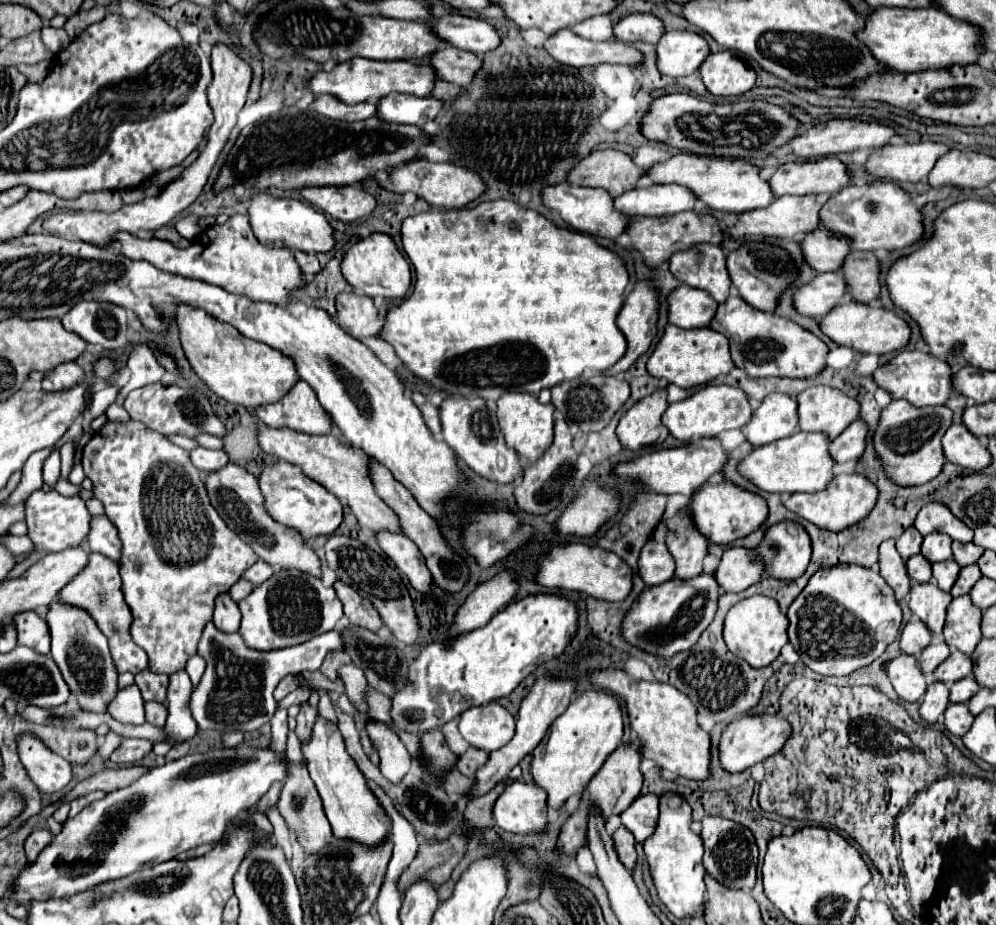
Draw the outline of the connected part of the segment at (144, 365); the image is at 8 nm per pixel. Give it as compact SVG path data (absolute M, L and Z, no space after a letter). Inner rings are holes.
M137 344L127 360L127 366L131 370L131 380L119 390L118 400L125 399L131 390L141 388L149 382L157 382L161 380L161 376L165 374L165 370L161 370L159 362L155 360L153 352L149 350L147 344Z

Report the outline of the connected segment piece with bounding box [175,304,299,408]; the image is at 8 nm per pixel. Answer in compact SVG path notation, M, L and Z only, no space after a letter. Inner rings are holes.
M177 304L175 322L181 334L181 346L195 374L221 398L245 408L265 406L281 400L299 380L295 364L279 350L255 342L237 332L231 324L219 322L201 308Z

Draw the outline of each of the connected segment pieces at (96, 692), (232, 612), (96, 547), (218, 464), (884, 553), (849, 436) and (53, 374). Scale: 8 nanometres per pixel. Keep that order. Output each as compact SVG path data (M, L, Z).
M59 598L49 604L47 624L51 634L51 656L57 662L67 686L79 696L81 710L105 712L107 704L117 694L117 672L109 654L107 638L97 628L87 610L81 610L79 606L69 606Z
M221 594L217 598L213 624L217 626L217 630L221 630L225 634L233 634L239 630L239 622L241 622L241 614L239 614L237 602L233 602L229 594Z
M91 516L87 546L91 552L99 552L109 556L111 560L119 560L121 540L117 536L117 528L109 522L107 516Z
M195 448L189 452L191 462L201 470L201 472L213 472L213 470L221 470L229 458L223 450L207 450L207 448Z
M887 540L879 546L879 574L893 588L897 600L903 600L909 594L911 580L905 570L905 560L895 548L895 540Z
M861 420L849 424L849 428L829 444L829 454L833 456L835 464L861 458L865 450L865 438L867 438L867 426Z
M65 362L65 364L53 368L51 372L47 372L41 384L43 384L43 390L57 392L57 390L67 390L67 388L75 386L77 382L85 382L85 380L91 382L81 366L77 366L75 362Z

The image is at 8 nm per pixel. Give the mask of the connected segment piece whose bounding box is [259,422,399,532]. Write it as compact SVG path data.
M259 422L259 446L263 452L275 454L277 458L289 464L299 466L309 478L323 484L323 488L327 488L331 494L335 494L341 502L345 502L353 510L353 514L357 516L359 524L365 530L369 532L399 530L399 518L393 514L393 510L389 510L389 506L385 506L385 502L381 502L381 498L373 488L373 482L369 478L369 458L365 458L361 450L341 444L335 432L327 436L309 436L309 434L299 434L287 428L273 430L263 426L263 422Z

